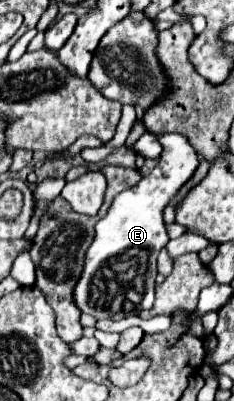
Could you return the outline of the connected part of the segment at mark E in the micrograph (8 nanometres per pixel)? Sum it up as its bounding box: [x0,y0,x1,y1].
[74,133,198,319]

